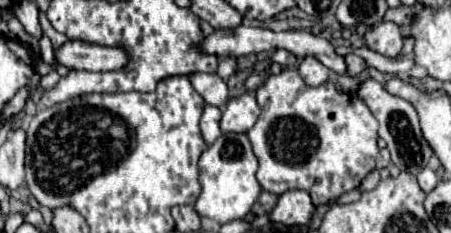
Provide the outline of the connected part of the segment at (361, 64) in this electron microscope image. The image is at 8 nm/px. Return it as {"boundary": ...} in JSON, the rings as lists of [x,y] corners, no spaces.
{"boundary":[[[347,54],[347,56],[345,56],[345,64],[347,64],[345,74],[349,74],[349,76],[355,76],[355,74],[359,74],[361,70],[367,68],[365,60],[359,58],[359,56],[355,56],[355,54]]]}

